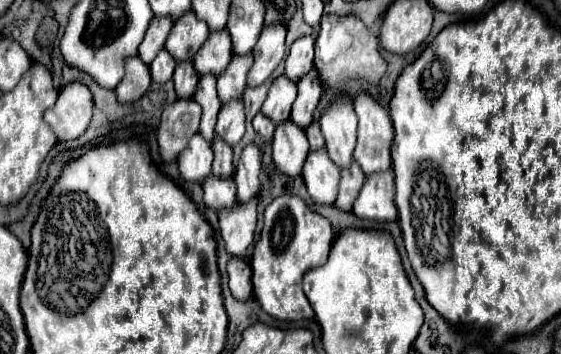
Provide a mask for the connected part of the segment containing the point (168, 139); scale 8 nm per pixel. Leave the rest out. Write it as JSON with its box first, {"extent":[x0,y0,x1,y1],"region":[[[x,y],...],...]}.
{"extent":[158,99,200,161],"region":[[[178,99],[176,103],[164,107],[158,125],[158,145],[164,161],[174,161],[180,155],[180,149],[184,149],[188,137],[192,137],[198,131],[198,123],[200,123],[200,105],[196,105],[196,101],[192,99]]]}

